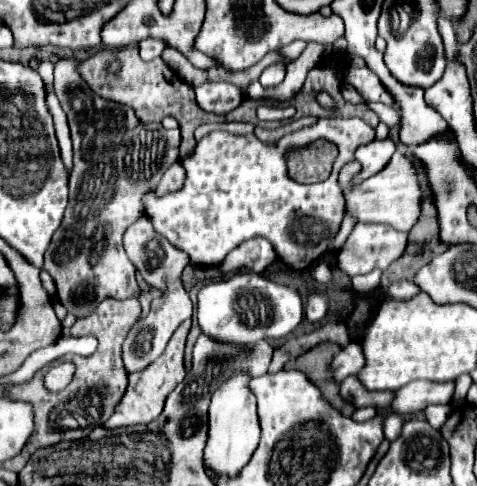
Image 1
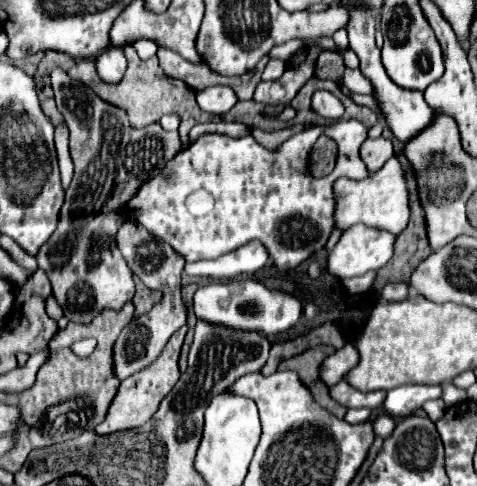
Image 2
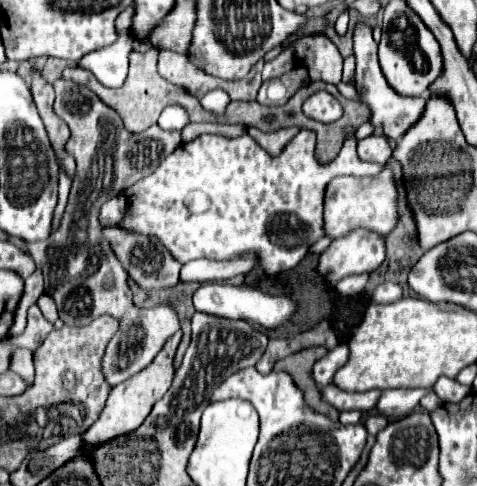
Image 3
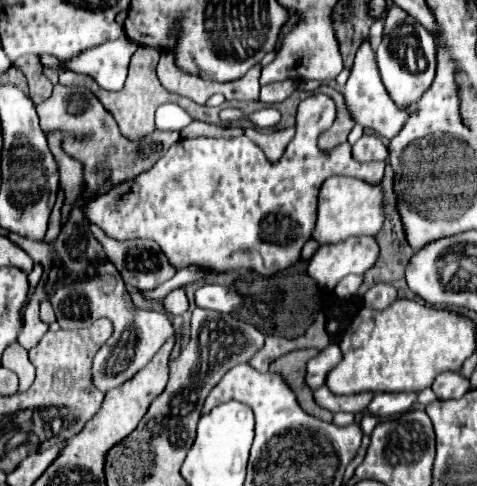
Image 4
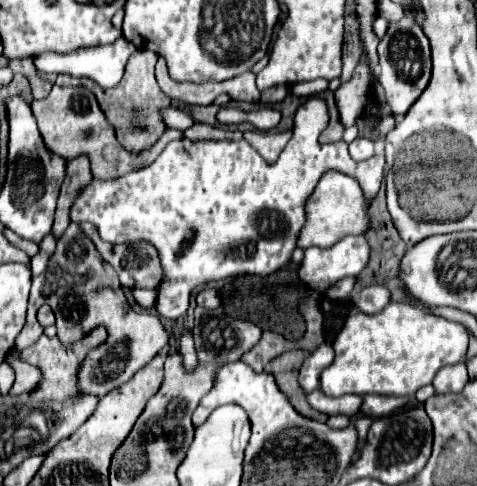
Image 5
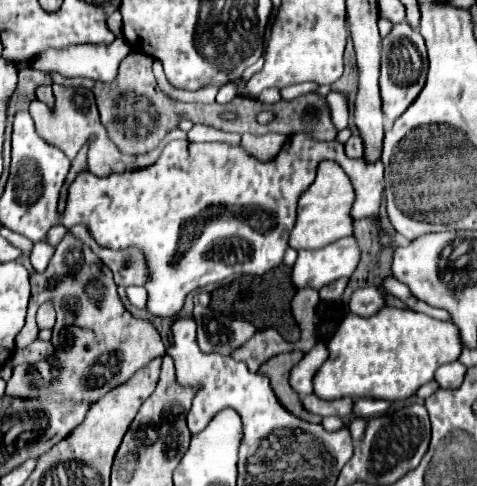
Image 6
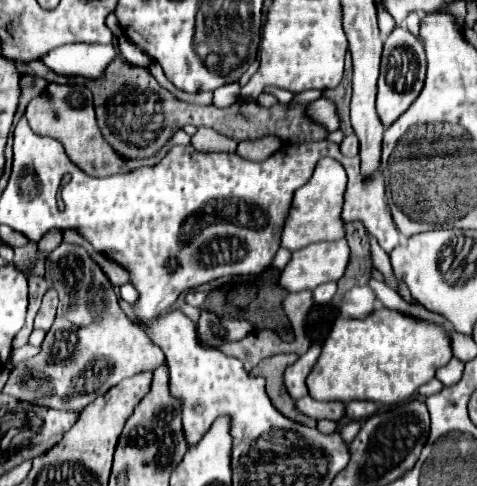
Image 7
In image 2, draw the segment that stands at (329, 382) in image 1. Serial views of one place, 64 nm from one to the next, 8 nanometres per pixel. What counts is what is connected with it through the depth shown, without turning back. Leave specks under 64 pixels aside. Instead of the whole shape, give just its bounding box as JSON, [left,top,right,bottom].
[278,346,346,418]

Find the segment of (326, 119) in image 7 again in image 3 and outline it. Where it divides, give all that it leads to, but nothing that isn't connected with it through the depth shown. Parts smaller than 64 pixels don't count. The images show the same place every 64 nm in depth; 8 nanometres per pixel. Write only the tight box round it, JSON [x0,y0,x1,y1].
[354,24,424,140]

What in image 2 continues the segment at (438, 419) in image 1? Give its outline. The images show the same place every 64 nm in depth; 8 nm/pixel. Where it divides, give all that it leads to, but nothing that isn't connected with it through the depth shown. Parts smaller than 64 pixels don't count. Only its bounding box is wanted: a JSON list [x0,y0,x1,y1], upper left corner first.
[422,400,446,420]

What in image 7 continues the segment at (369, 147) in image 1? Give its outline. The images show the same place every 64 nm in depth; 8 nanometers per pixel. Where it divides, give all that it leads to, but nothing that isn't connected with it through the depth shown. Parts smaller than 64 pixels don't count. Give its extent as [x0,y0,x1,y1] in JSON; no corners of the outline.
[340,134,358,156]

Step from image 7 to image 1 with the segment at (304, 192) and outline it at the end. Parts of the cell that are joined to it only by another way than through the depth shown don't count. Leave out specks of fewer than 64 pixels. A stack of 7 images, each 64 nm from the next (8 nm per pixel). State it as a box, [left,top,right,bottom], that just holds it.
[338,152,422,232]

